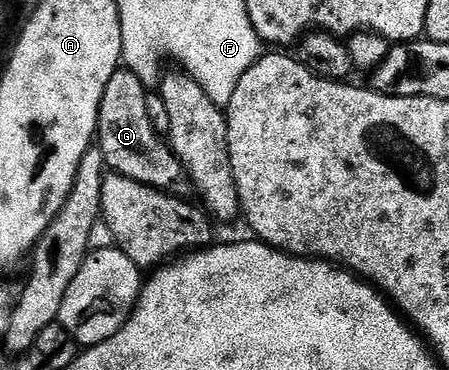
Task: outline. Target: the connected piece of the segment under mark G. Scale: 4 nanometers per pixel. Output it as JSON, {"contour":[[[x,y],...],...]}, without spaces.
{"contour":[[[119,70],[112,74],[112,78],[108,78],[108,86],[104,86],[104,94],[100,98],[98,107],[96,147],[105,158],[107,169],[111,173],[124,178],[132,178],[132,182],[140,182],[149,188],[174,190],[174,187],[180,182],[183,183],[184,180],[182,164],[175,158],[169,143],[155,132],[152,122],[148,122],[147,95],[147,85],[142,84],[140,78],[136,78],[136,74],[132,74],[128,70]]]}

